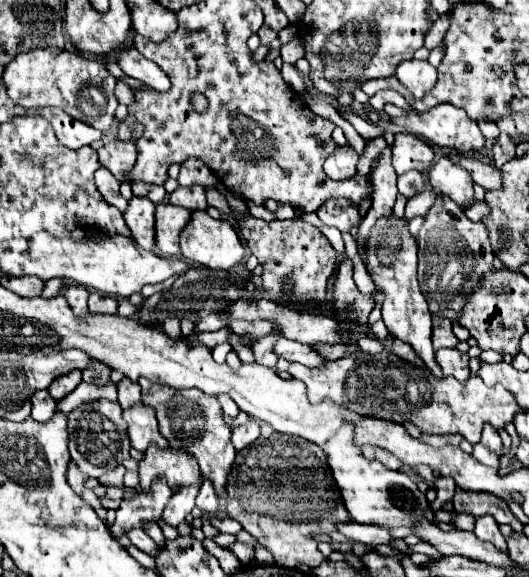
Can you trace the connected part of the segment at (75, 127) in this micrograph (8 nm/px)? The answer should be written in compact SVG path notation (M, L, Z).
M60 108L36 109L36 111L30 111L30 115L44 115L50 121L58 141L70 149L80 149L80 147L90 145L92 141L102 137L100 131L88 127L86 123L72 119Z

